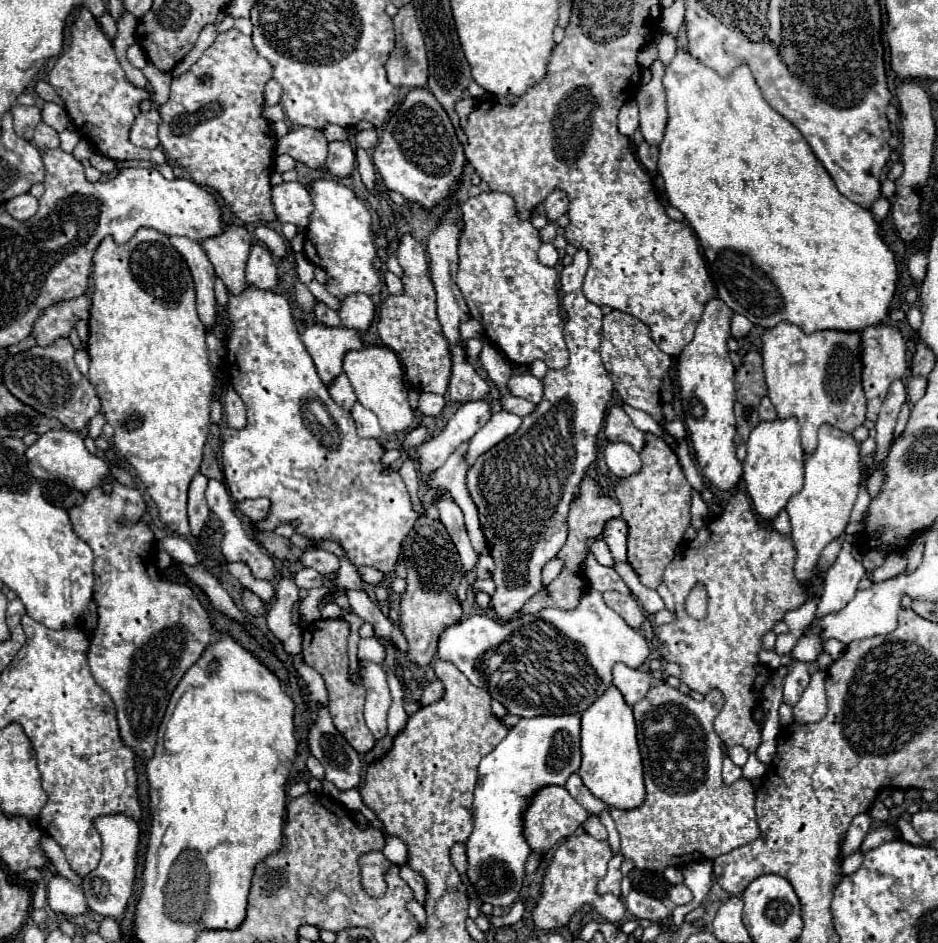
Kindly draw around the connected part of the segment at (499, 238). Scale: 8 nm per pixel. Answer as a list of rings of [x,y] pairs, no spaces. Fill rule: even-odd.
[[[481,192],[475,198],[463,202],[463,236],[459,244],[459,272],[457,286],[461,288],[471,318],[481,322],[485,336],[501,348],[509,362],[517,366],[531,366],[535,360],[543,360],[549,368],[565,368],[569,364],[569,352],[563,340],[563,318],[559,312],[559,288],[557,272],[537,260],[541,246],[539,232],[531,226],[529,218],[517,214],[515,200],[503,192]]]

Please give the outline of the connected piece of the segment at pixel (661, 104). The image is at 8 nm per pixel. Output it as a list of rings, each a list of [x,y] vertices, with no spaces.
[[[653,74],[651,82],[641,86],[637,92],[637,104],[639,104],[639,128],[643,132],[643,138],[659,146],[661,136],[665,134],[665,88],[661,84],[661,74]]]

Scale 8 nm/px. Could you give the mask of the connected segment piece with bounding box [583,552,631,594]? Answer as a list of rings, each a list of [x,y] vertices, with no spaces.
[[[589,552],[583,560],[583,574],[587,578],[589,588],[597,590],[597,592],[605,592],[605,590],[619,590],[623,594],[631,594],[629,588],[625,586],[625,582],[619,578],[619,574],[613,568],[600,565],[593,554]]]

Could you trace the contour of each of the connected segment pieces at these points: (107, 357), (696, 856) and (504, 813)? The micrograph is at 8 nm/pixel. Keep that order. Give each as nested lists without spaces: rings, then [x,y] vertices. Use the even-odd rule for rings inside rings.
[[[141,228],[127,244],[115,244],[115,240],[111,236],[103,238],[99,248],[95,250],[93,256],[92,275],[93,279],[93,295],[91,298],[91,318],[89,318],[89,340],[87,340],[87,352],[91,358],[91,366],[87,372],[87,378],[95,384],[99,398],[101,398],[101,408],[103,414],[107,418],[107,422],[114,428],[113,444],[115,448],[111,448],[104,455],[105,460],[112,464],[113,460],[109,454],[115,452],[118,456],[124,458],[133,466],[135,476],[142,484],[145,484],[149,496],[155,500],[161,520],[167,524],[167,528],[171,528],[173,532],[181,534],[181,536],[191,536],[191,528],[187,522],[187,488],[191,478],[199,472],[199,464],[203,458],[203,446],[209,434],[209,406],[211,406],[211,396],[213,396],[213,388],[215,388],[215,376],[211,372],[209,360],[207,360],[207,344],[205,344],[205,326],[199,320],[197,312],[195,312],[195,288],[193,288],[193,280],[191,280],[191,272],[185,264],[185,260],[181,258],[181,254],[169,244],[169,238],[161,232],[149,230],[149,228]]]
[[[659,684],[647,692],[647,696],[633,706],[635,724],[637,724],[637,740],[643,756],[645,770],[645,788],[647,798],[643,806],[635,810],[611,810],[611,816],[617,824],[621,836],[621,854],[635,862],[637,868],[647,868],[655,872],[663,872],[669,866],[685,868],[687,864],[707,858],[715,860],[721,854],[727,854],[743,844],[753,842],[759,836],[759,828],[755,824],[755,794],[749,780],[737,780],[731,786],[723,784],[721,778],[721,762],[723,762],[723,742],[713,730],[713,720],[723,706],[723,696],[713,690],[705,696],[705,700],[697,702],[691,696],[683,694],[669,684]],[[669,714],[673,718],[673,730],[661,730],[661,716]]]
[[[579,714],[525,718],[481,760],[473,802],[473,834],[467,840],[467,876],[483,902],[505,908],[519,898],[525,878],[525,860],[531,854],[521,834],[521,814],[535,790],[547,784],[565,784],[569,774],[579,770],[579,728]]]

